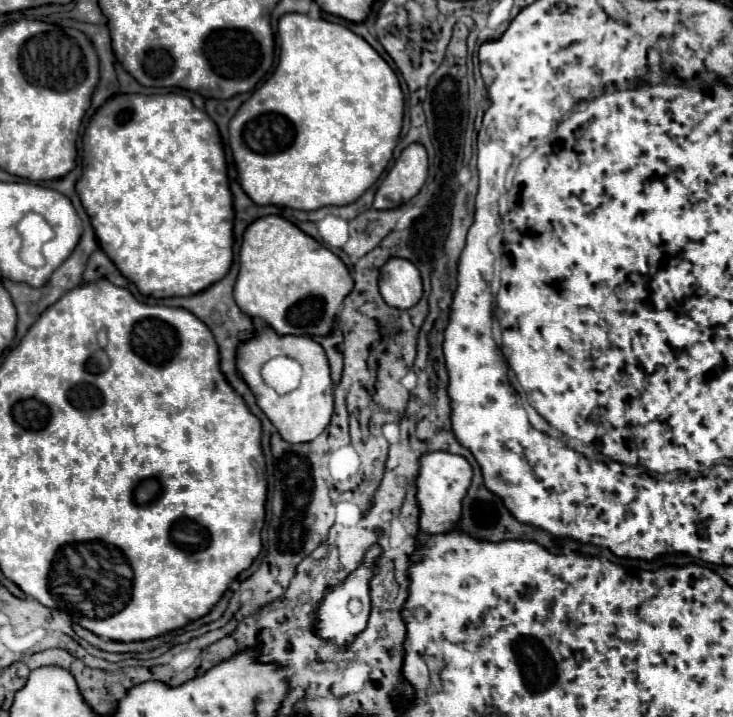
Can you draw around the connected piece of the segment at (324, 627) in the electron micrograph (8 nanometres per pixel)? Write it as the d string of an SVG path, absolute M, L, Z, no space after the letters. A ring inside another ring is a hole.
M374 545L372 549L368 549L366 557L364 557L364 563L360 565L360 569L356 569L344 583L336 585L334 589L330 589L318 609L318 623L316 623L316 633L324 639L336 639L340 645L346 645L352 641L354 635L358 635L366 623L368 623L368 615L370 615L370 597L368 597L368 579L372 575L372 569L374 569L374 559L380 555L380 547ZM350 599L356 599L356 603L360 603L360 609L358 613L352 613L348 609L348 603Z

